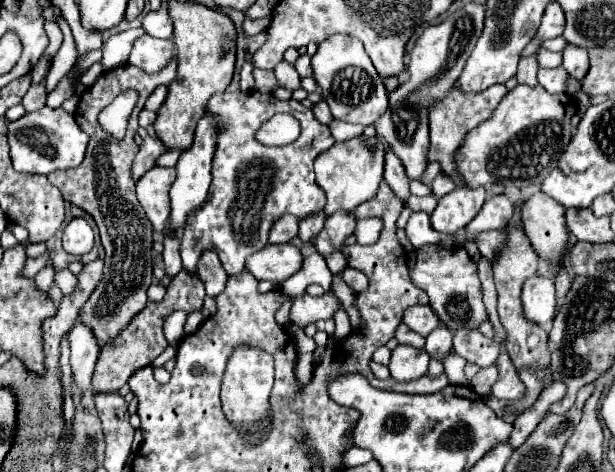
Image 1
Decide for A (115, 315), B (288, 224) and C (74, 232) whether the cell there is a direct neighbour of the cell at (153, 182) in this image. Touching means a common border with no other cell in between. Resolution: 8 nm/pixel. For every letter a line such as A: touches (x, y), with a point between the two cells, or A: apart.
A: touches (142, 207)
B: apart
C: apart

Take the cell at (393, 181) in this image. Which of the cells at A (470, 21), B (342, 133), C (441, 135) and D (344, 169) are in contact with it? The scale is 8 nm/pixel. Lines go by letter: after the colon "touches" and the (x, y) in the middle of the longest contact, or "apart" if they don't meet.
A: touches (400, 162)
B: apart
C: apart
D: touches (384, 163)

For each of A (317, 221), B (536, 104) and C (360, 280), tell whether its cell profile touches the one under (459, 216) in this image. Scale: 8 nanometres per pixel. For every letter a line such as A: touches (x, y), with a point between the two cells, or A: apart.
A: apart
B: touches (472, 187)
C: apart

